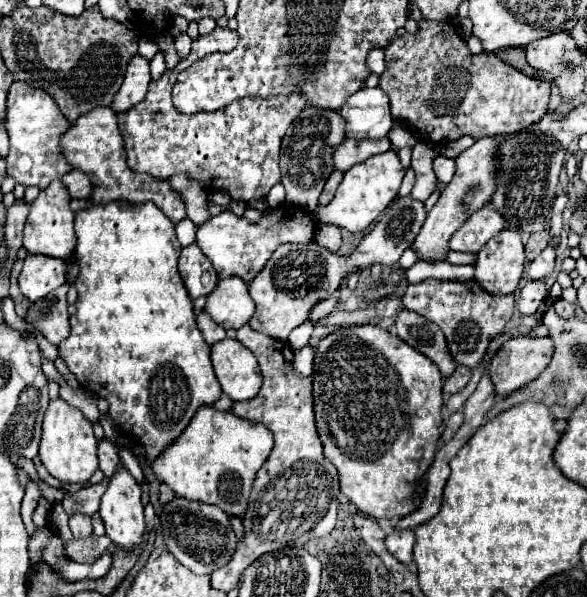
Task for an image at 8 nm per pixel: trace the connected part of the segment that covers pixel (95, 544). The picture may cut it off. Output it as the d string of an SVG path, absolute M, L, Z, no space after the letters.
M89 535L87 539L73 539L63 543L65 555L77 563L95 563L111 545L107 535Z

